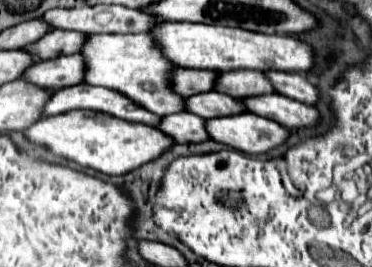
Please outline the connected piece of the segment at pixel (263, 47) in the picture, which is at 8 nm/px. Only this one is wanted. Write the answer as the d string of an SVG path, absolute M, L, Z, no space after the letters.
M155 23L147 31L157 43L161 55L171 65L185 69L209 69L209 71L233 71L233 69L255 69L255 71L309 71L313 65L313 51L299 39L281 35L263 35L245 29L217 27L205 23Z

